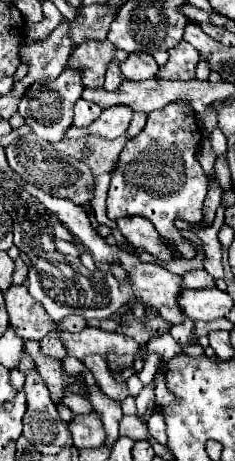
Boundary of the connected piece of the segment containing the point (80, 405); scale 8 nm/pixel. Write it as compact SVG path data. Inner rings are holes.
M70 394L63 401L63 403L74 413L89 414L92 411L92 405L89 402L89 399L84 398L81 395Z

